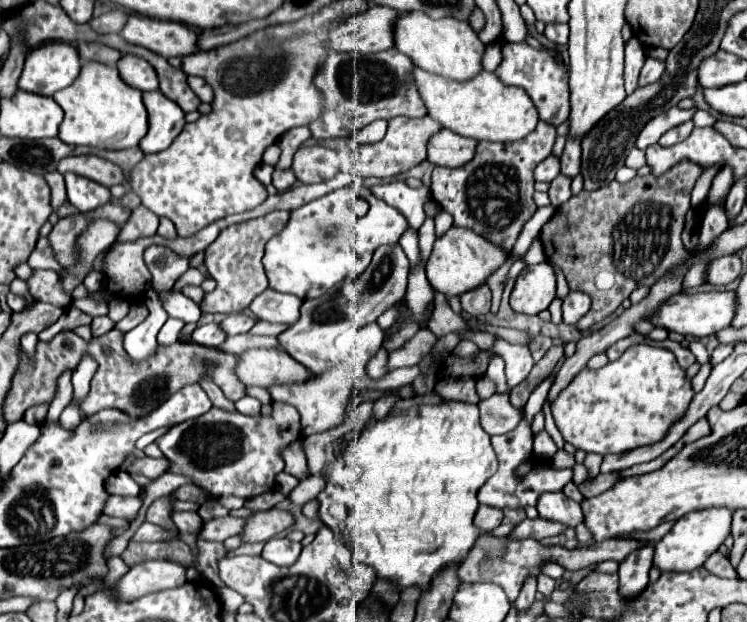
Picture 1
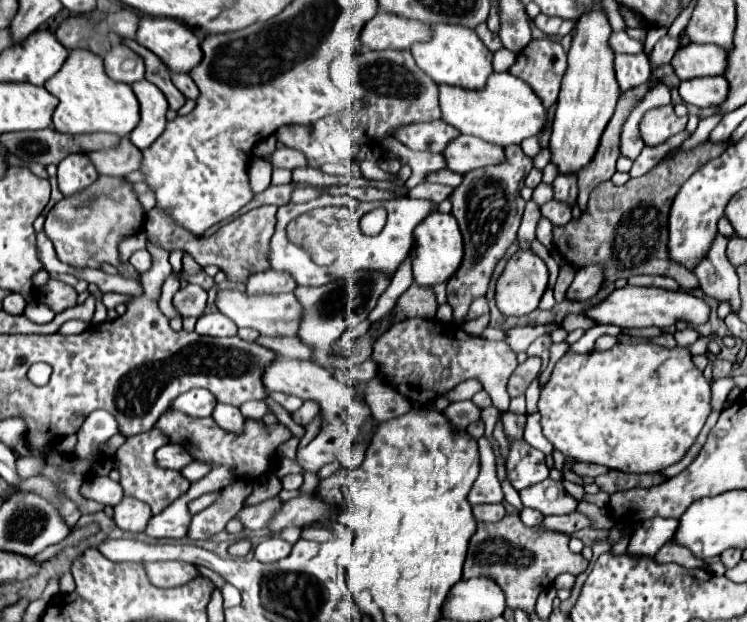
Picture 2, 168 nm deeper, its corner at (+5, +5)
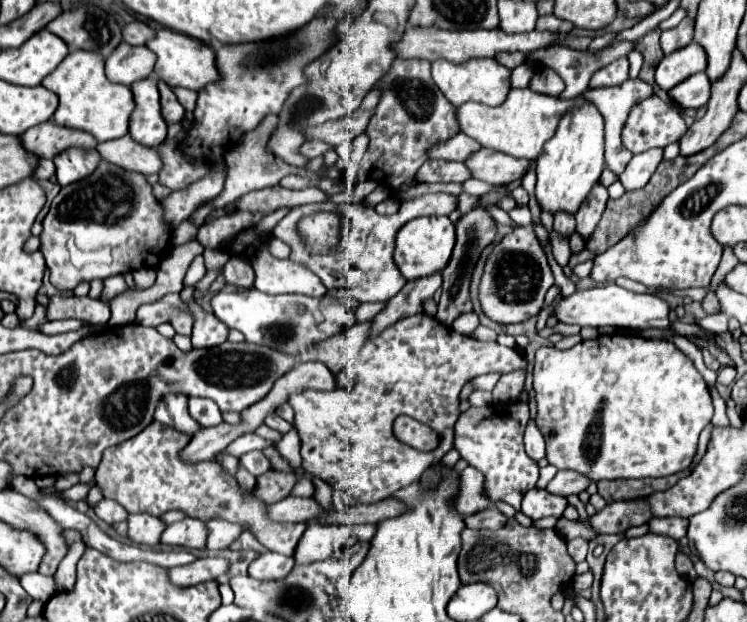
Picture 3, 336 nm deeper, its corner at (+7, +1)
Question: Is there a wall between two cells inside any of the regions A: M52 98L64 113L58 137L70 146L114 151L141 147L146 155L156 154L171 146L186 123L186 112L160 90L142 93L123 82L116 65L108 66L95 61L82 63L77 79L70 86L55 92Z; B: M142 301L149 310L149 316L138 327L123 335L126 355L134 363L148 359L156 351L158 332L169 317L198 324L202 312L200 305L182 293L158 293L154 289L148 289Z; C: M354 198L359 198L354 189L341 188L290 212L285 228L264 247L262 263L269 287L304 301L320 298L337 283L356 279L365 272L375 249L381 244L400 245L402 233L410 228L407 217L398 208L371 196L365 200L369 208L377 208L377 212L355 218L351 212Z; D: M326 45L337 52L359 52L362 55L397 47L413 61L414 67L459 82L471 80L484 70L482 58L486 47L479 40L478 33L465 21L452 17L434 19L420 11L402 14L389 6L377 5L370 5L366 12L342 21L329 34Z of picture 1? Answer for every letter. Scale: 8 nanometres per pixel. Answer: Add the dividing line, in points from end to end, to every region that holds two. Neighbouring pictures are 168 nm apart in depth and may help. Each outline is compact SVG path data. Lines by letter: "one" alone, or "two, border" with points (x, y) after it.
A: two, border (142, 93), (142, 104), (147, 114), (147, 131), (140, 139), (138, 146)
B: two, border (160, 293), (165, 311), (170, 316)
C: one
D: two, border (402, 15), (393, 23), (394, 46)

